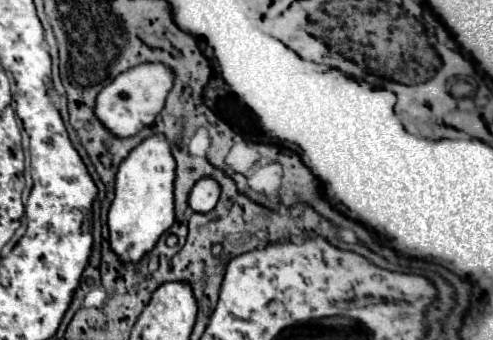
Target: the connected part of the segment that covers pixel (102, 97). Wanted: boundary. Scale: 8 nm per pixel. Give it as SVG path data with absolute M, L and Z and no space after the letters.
M144 63L138 67L132 67L130 71L124 71L114 79L114 83L106 85L96 99L94 113L98 121L116 137L130 137L136 135L142 127L152 125L156 115L162 111L168 91L172 89L174 73L160 63Z

